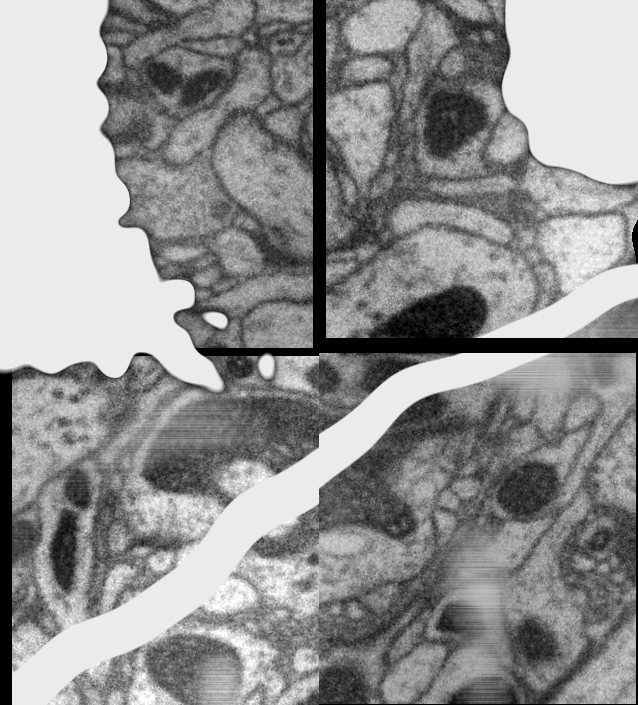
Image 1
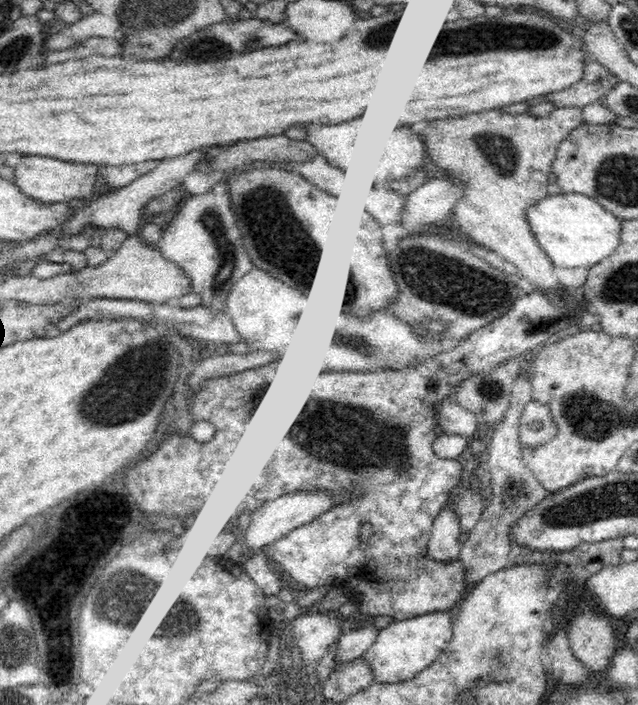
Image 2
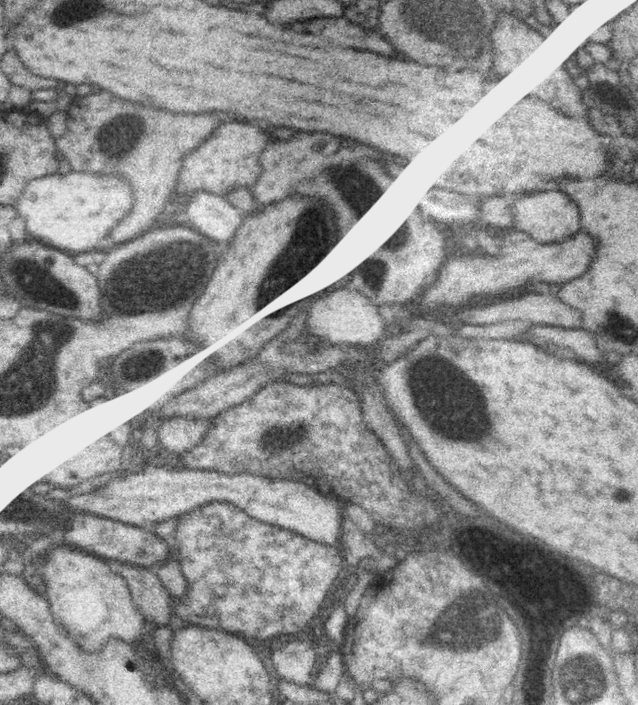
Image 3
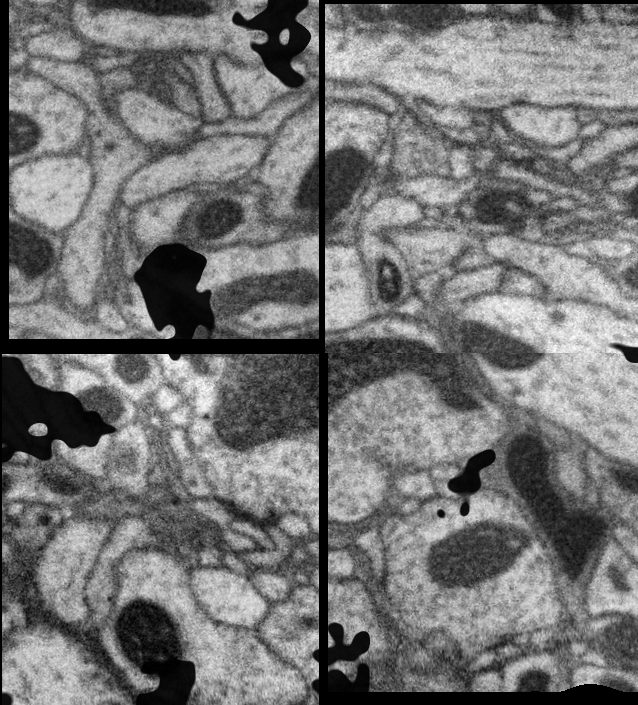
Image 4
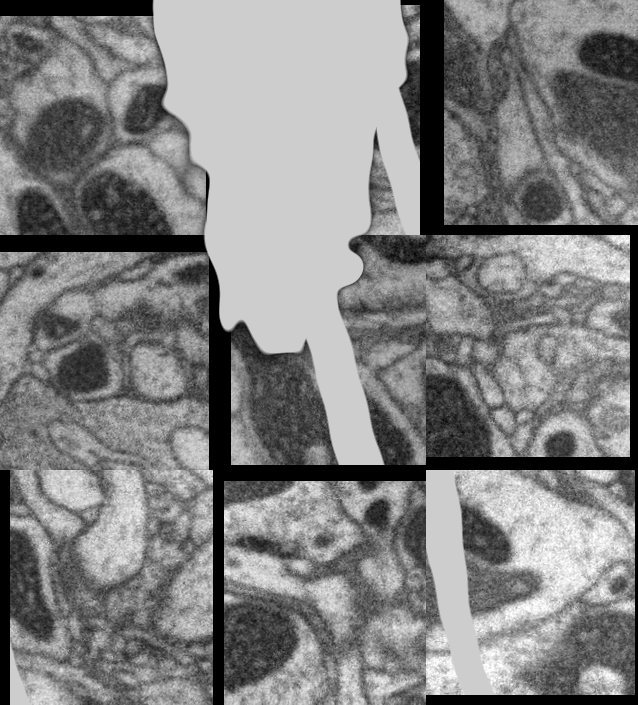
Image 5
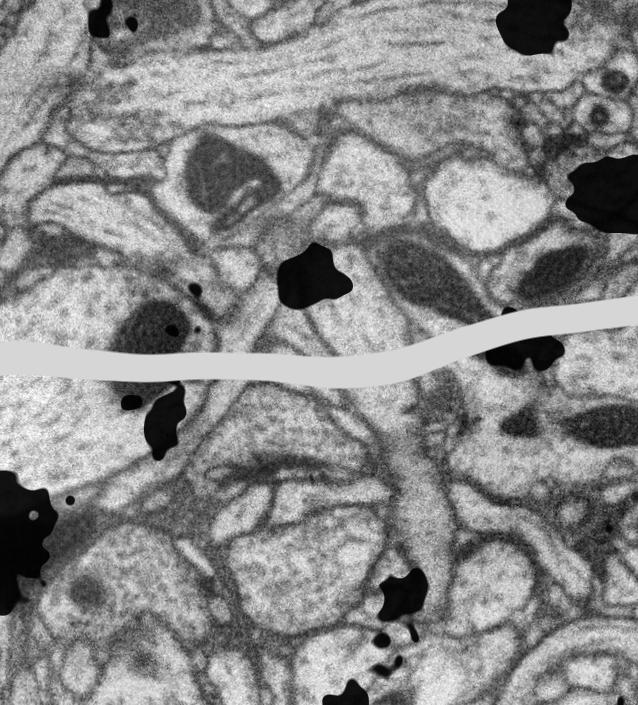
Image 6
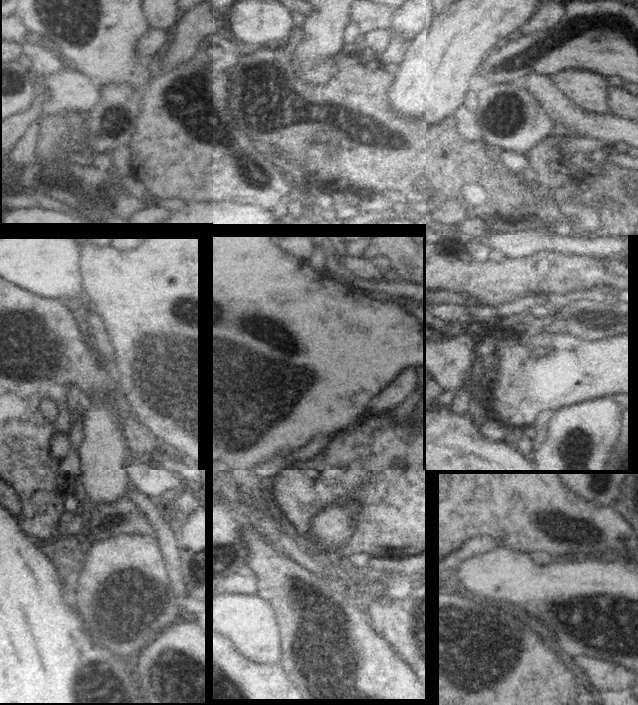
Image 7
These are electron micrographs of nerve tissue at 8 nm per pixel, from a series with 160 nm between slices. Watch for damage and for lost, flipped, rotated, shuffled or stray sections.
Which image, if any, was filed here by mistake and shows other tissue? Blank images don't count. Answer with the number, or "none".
none

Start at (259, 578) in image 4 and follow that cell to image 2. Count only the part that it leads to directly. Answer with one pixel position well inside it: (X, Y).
(352, 645)

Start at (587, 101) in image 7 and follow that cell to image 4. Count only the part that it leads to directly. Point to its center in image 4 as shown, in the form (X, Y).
(554, 127)

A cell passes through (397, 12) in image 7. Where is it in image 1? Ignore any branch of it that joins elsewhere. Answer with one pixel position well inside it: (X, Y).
(250, 84)

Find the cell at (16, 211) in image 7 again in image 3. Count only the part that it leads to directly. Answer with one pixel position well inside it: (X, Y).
(72, 212)

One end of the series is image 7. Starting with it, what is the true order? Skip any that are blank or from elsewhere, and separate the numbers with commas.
7, 5, 1, 4, 2, 3, 6

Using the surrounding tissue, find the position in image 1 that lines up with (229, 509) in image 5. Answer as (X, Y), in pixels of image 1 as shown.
(206, 511)

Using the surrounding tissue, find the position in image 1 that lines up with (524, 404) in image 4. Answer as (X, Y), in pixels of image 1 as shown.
(106, 474)

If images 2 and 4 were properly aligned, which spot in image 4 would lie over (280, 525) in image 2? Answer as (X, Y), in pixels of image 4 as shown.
(364, 464)

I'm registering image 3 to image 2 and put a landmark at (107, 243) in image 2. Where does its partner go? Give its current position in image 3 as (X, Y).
(498, 273)

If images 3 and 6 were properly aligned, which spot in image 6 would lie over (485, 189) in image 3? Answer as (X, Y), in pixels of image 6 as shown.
(104, 141)

